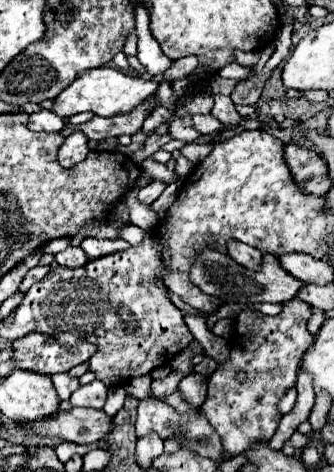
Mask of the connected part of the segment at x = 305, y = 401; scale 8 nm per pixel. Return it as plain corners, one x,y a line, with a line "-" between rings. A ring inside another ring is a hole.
298,370
298,382
296,382
296,388
298,388
298,400
294,404
294,408
282,416
280,420
280,426
276,430
276,434
272,436
270,440
270,446
272,450
282,450
282,446
290,440
290,436
296,432
296,428
308,420
310,412
312,412
312,406
314,406
314,388
312,388
312,376
304,370

